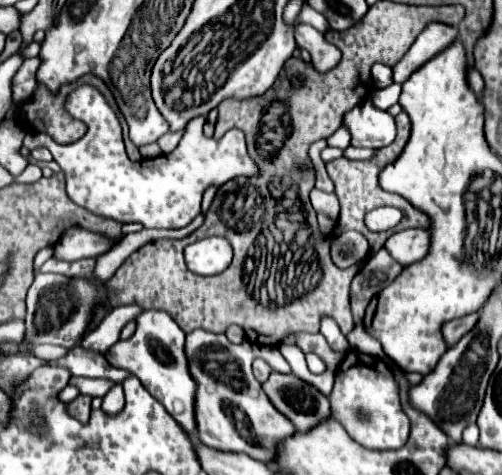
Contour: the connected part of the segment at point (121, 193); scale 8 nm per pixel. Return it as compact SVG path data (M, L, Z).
M80 86L76 88L68 100L66 100L66 110L82 120L88 126L88 132L84 134L84 138L80 138L74 144L66 144L60 146L56 144L50 136L46 134L32 134L28 132L24 138L24 146L28 150L34 148L48 148L56 160L56 164L60 166L60 170L66 176L66 194L68 198L86 208L88 212L102 216L102 218L110 218L116 220L120 224L128 224L128 222L140 222L144 228L184 228L192 222L192 218L196 218L200 214L200 202L202 202L202 194L208 186L222 186L228 180L234 180L238 176L258 176L258 164L250 158L248 150L246 150L246 142L244 142L244 132L242 130L228 130L220 140L208 138L204 136L203 125L206 123L206 117L198 116L186 126L186 132L180 140L180 144L170 152L170 154L162 154L158 158L150 158L150 160L140 160L140 162L132 162L126 156L124 150L124 142L122 142L122 128L118 126L118 118L114 114L114 110L108 106L108 102L104 100L104 96L92 88L92 86Z

